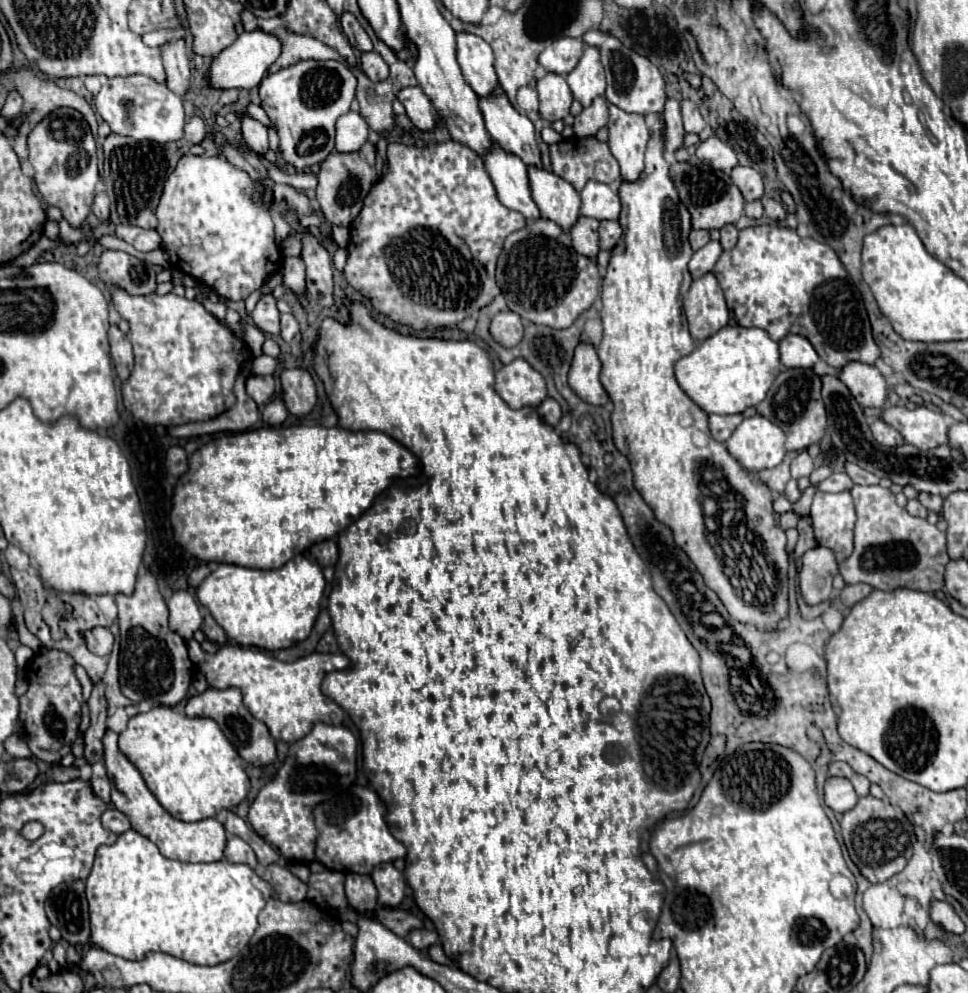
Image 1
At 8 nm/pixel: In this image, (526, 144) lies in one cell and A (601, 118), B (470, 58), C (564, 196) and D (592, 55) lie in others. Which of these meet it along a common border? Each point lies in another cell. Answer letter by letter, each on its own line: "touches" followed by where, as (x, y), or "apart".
A: apart
B: touches (489, 93)
C: touches (535, 165)
D: apart

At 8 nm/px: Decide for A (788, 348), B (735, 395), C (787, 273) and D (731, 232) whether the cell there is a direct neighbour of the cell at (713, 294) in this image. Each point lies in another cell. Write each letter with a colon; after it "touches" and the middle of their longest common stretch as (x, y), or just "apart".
A: apart
B: touches (712, 335)
C: touches (722, 290)
D: apart

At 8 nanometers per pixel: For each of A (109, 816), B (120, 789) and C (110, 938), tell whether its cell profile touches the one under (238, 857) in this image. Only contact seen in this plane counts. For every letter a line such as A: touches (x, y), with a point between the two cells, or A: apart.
A: apart
B: touches (225, 847)
C: touches (240, 863)

